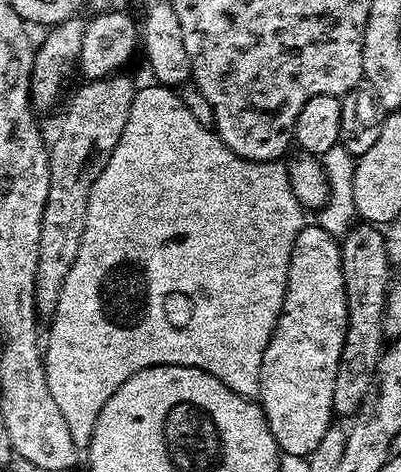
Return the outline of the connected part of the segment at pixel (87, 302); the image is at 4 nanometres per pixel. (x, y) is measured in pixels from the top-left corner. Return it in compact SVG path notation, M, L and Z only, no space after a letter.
M152 85L141 87L136 92L131 105L123 137L119 145L110 153L105 167L93 183L87 221L81 248L77 260L73 263L65 279L65 289L61 295L57 324L53 327L53 336L47 343L47 374L49 386L61 411L71 425L73 436L85 441L93 434L99 413L103 405L135 373L148 367L163 365L183 365L198 367L221 379L235 393L246 397L257 397L261 394L261 366L265 350L274 331L279 326L281 307L285 304L285 292L289 289L289 262L293 256L293 246L299 237L302 227L306 226L306 212L301 202L295 197L289 180L289 169L284 162L270 161L256 163L244 159L221 140L208 126L201 124L184 104L182 96L168 86Z

